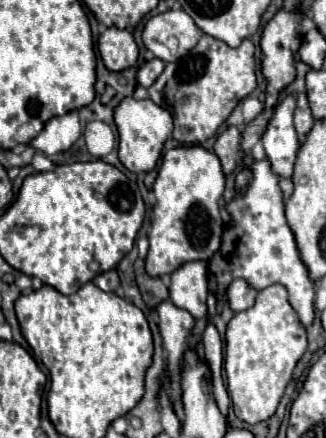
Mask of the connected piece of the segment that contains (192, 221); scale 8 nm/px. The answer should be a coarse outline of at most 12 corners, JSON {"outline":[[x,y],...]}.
{"outline":[[202,146],[164,152],[146,272],[220,250],[226,174]]}

